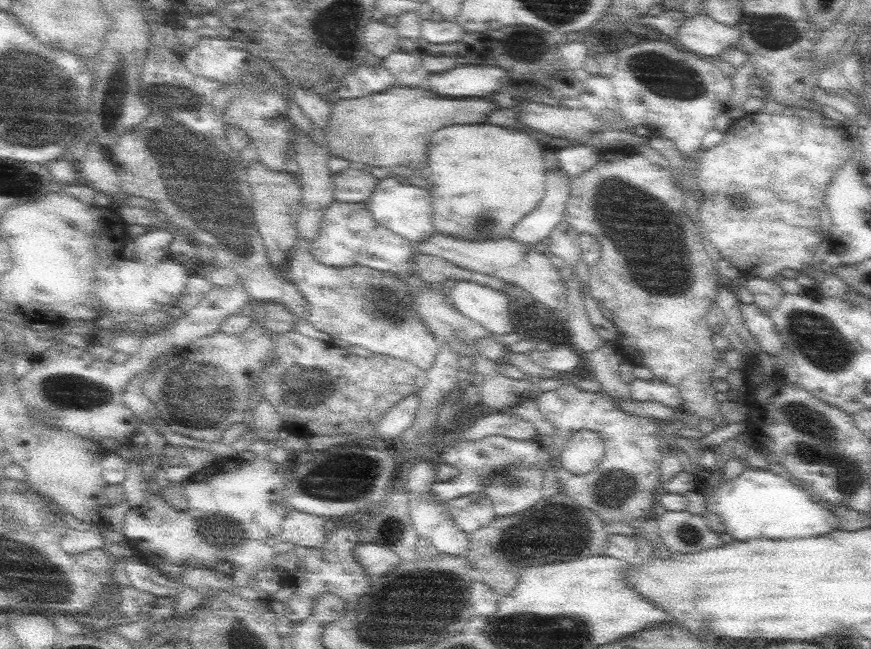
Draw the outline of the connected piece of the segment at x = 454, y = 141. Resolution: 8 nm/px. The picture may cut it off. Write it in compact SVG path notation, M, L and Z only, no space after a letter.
M488 122L446 126L428 141L428 167L425 178L432 188L434 206L432 220L438 233L468 240L494 240L509 237L514 227L530 214L545 196L546 166L544 150L538 139L511 127L495 126Z

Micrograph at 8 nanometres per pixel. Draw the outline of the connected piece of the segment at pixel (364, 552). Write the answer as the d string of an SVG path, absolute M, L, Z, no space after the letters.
M368 540L355 548L355 557L362 563L371 579L386 576L402 561L390 547L376 546Z

